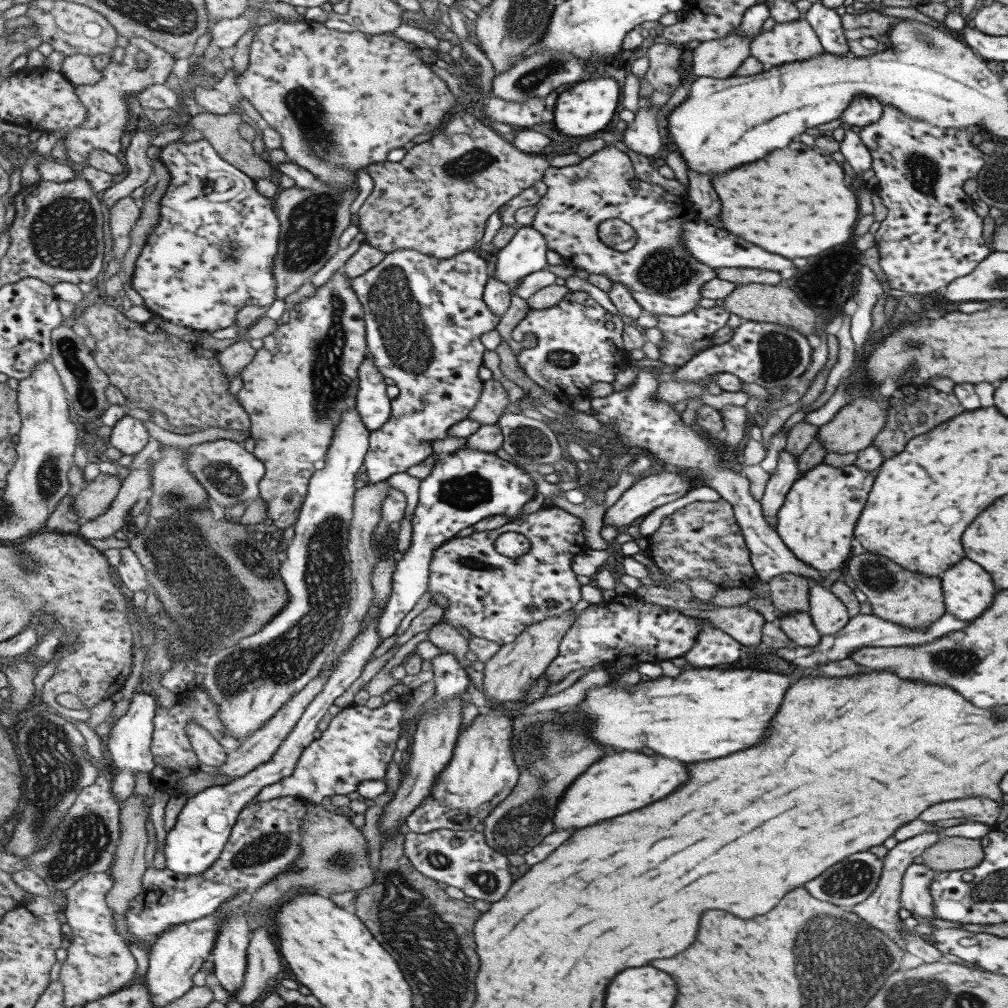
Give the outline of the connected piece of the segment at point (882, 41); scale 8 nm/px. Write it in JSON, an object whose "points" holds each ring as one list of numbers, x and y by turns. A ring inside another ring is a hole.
{"points":[[874,10,864,14,843,14,840,17,840,25,846,38,851,54,863,58,876,52,883,52,888,46,888,30,894,26,899,18,883,16],[863,38,873,38,877,45,875,48,864,48,859,42]]}

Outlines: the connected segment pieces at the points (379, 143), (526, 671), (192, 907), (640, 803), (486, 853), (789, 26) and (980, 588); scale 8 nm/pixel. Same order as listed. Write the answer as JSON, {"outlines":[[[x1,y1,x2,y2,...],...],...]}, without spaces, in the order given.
{"outlines":[[[281,18,274,19,271,24,263,24,255,28,248,50,247,67,241,74,234,76,234,83,239,90,240,96,246,98,261,115,262,124,271,127,281,137,281,148,285,152,289,162,306,168,317,181,346,189,355,185,355,174,359,168,366,168,371,164,382,162,389,150,402,148,405,142,409,142,417,134,427,134,435,128,439,128,445,118,449,116,449,109,455,105,453,94,447,89,442,76,433,74,432,69,421,58,412,53,416,46,413,43,405,42,392,35,391,32,380,35,370,35,359,31,339,32,325,28,323,23,311,22,302,19,301,21,288,21]],[[569,609,560,615,531,623,513,642,501,645,484,662,482,686,487,701,493,706,499,706,501,702,520,702,520,698,534,685,539,675,544,674,547,665,557,656,558,644,574,620,576,616]],[[279,796,255,804,249,800,239,811,219,858,203,874,179,876,173,870,147,867,141,878,141,892,131,900,131,910,125,915,126,929,130,932,127,943,144,942,149,953,158,934,168,926,211,915,225,900,244,892,250,895,263,883,289,872,301,850,299,823,305,813,301,797]],[[621,752,603,756,593,762,579,778,571,782,571,786,563,792,556,802,551,822,555,830,569,828,585,828,597,824,601,820,643,808,663,796,667,796,675,786,681,786,687,780,685,766,681,762,671,762,663,756,643,756,633,752]],[[440,829,427,834,415,834,406,830,402,850,412,868,433,881,455,886,469,898,493,903,503,898,511,886,510,865,503,854,492,850,479,832]],[[804,18,774,23,771,30,755,35,749,43,750,56,766,68,807,60,823,51,817,35]],[[963,558,940,574,944,610,956,619,971,621,991,606,995,588,989,574]]]}

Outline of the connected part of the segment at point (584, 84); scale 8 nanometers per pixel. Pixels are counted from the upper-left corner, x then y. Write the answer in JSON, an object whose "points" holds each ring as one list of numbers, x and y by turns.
{"points":[[596,77,567,86,557,95,553,107,554,127,567,136,587,136,605,128,619,100,619,86,613,77]]}

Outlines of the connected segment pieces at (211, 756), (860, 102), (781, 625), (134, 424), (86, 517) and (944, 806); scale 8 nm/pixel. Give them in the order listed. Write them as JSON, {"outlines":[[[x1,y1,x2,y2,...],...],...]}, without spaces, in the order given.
{"outlines":[[[189,721,185,725,185,730,196,760,205,766,215,768,225,762,227,751,202,726,195,721]],[[855,95,838,119,844,127,851,125,864,127,875,122,880,117,881,111,882,106,876,98]],[[791,611,776,617,778,628,797,647,815,646,820,634,815,630,811,617,806,612]],[[123,416,113,427,109,445,119,449,121,454,135,454,147,442,147,432,139,420]],[[100,474,89,482,89,488,85,488,83,493,74,498,74,503,70,506,70,514,73,514,71,509,74,510,74,516,78,517,81,525,99,518,117,499,119,486,121,484,117,476]],[[967,797,931,805,925,812,919,814,919,820,932,825,936,820,965,818,965,820,981,822,992,827,997,820,998,811,998,805,994,800]]]}

